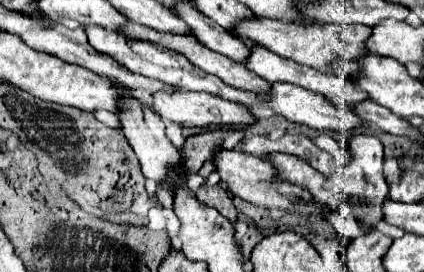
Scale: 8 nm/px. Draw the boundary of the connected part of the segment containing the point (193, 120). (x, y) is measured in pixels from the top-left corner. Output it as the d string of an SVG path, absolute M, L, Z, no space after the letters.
M156 91L152 95L152 109L172 123L184 125L184 127L210 127L210 125L250 125L256 121L256 117L240 103L226 101L222 97L210 95L210 93L190 93L190 91Z

